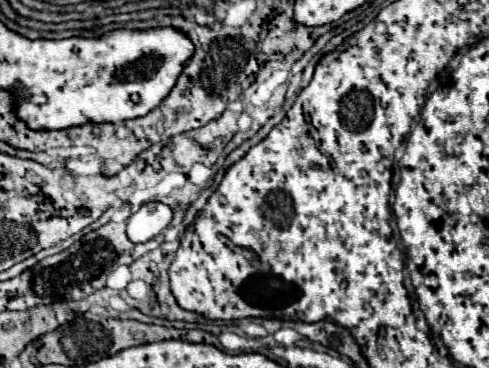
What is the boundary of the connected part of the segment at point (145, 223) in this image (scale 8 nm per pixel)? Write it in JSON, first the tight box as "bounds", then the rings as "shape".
{"bounds":[128,203,172,243],"shape":[[[144,203],[128,219],[128,239],[132,243],[146,243],[160,235],[172,221],[172,209],[164,203]]]}

